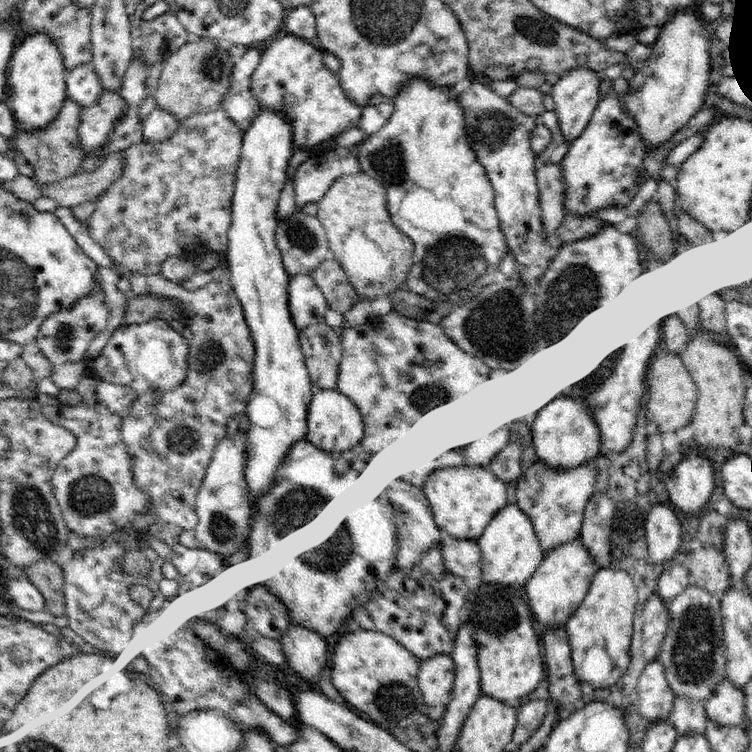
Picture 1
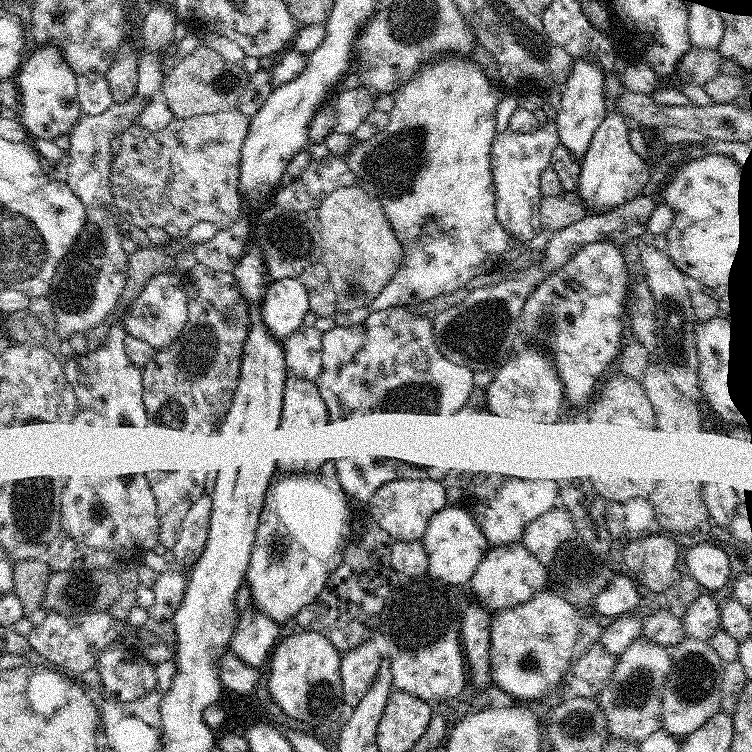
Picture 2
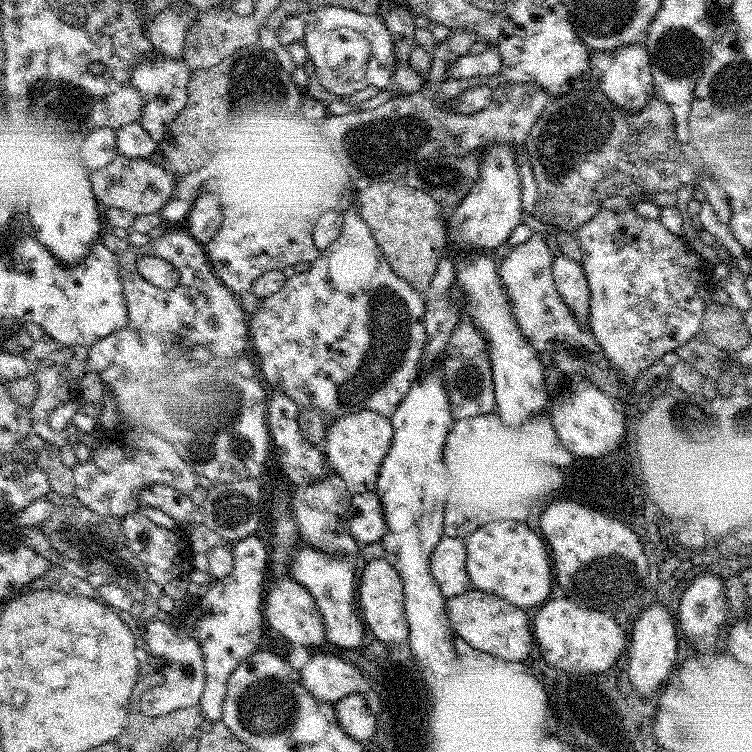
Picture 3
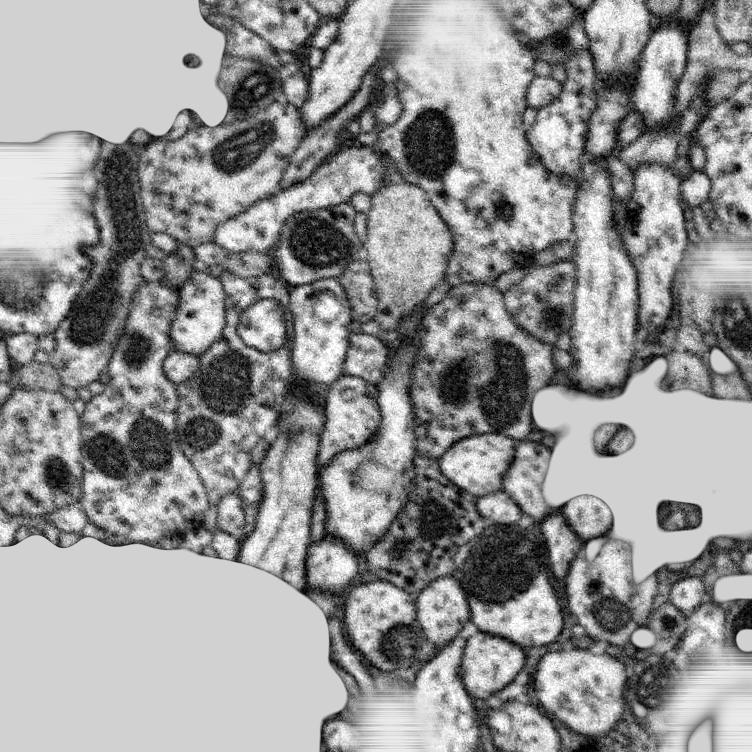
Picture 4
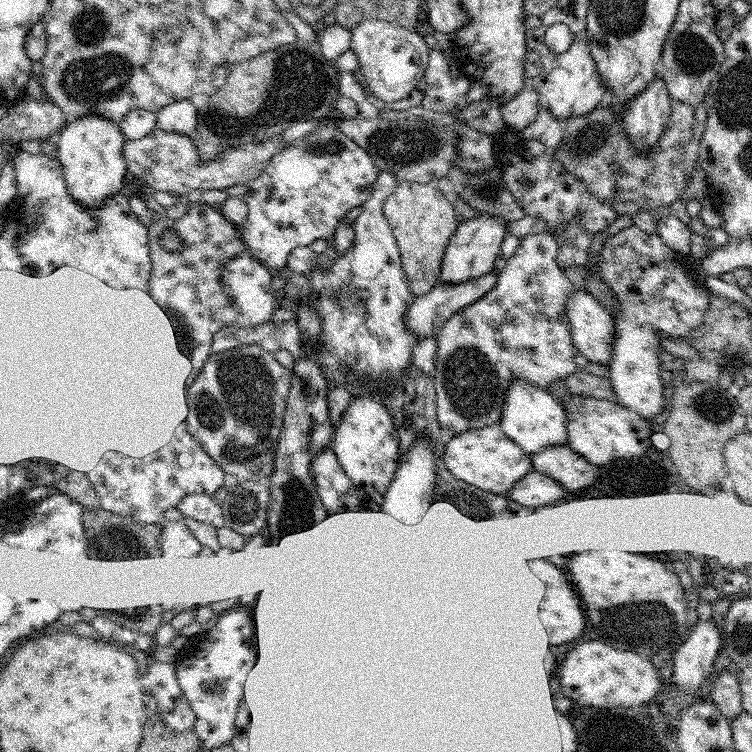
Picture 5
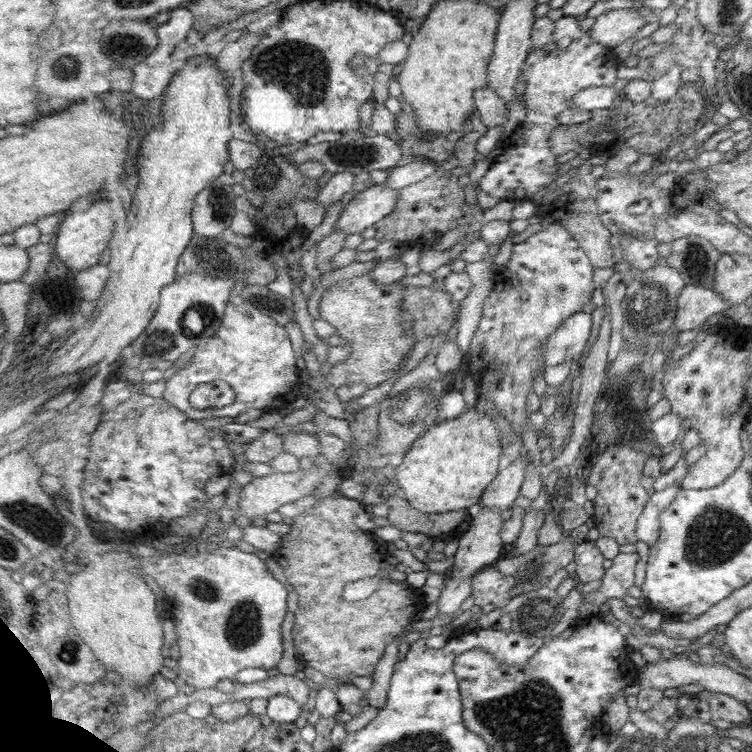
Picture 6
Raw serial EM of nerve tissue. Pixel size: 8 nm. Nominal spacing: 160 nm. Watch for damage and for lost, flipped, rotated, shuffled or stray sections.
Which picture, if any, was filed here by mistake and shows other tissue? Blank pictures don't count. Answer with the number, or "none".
6

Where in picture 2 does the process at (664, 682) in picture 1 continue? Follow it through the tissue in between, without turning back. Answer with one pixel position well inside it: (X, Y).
(578, 729)

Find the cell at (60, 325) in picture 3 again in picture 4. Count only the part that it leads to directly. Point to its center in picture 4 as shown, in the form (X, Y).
(21, 272)

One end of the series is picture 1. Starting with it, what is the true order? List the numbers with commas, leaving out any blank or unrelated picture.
1, 2, 4, 5, 3

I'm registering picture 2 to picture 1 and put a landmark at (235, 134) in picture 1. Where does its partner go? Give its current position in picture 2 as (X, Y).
(239, 135)

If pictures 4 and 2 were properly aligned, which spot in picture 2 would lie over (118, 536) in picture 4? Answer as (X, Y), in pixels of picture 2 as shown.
(74, 555)

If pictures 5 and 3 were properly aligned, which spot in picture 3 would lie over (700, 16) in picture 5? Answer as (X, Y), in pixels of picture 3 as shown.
(686, 18)

